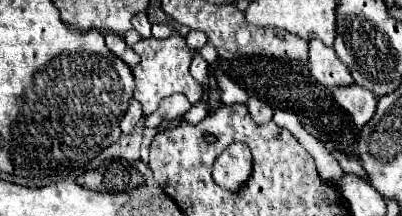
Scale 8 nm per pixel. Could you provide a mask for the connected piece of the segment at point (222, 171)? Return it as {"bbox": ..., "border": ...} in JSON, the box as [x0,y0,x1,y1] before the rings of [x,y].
{"bbox":[213,144,251,190],"border":[[[243,144],[227,146],[225,152],[213,164],[213,180],[225,190],[239,190],[249,178],[251,170],[251,154]]]}

